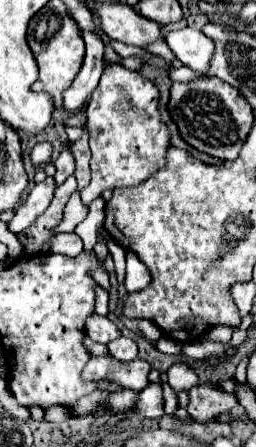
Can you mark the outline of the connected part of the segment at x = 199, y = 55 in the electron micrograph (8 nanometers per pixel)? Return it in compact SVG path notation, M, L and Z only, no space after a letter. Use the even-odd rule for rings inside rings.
M184 26L180 30L168 32L166 42L184 66L188 66L200 74L206 74L206 70L210 66L210 58L214 54L212 38L208 38L200 30Z

